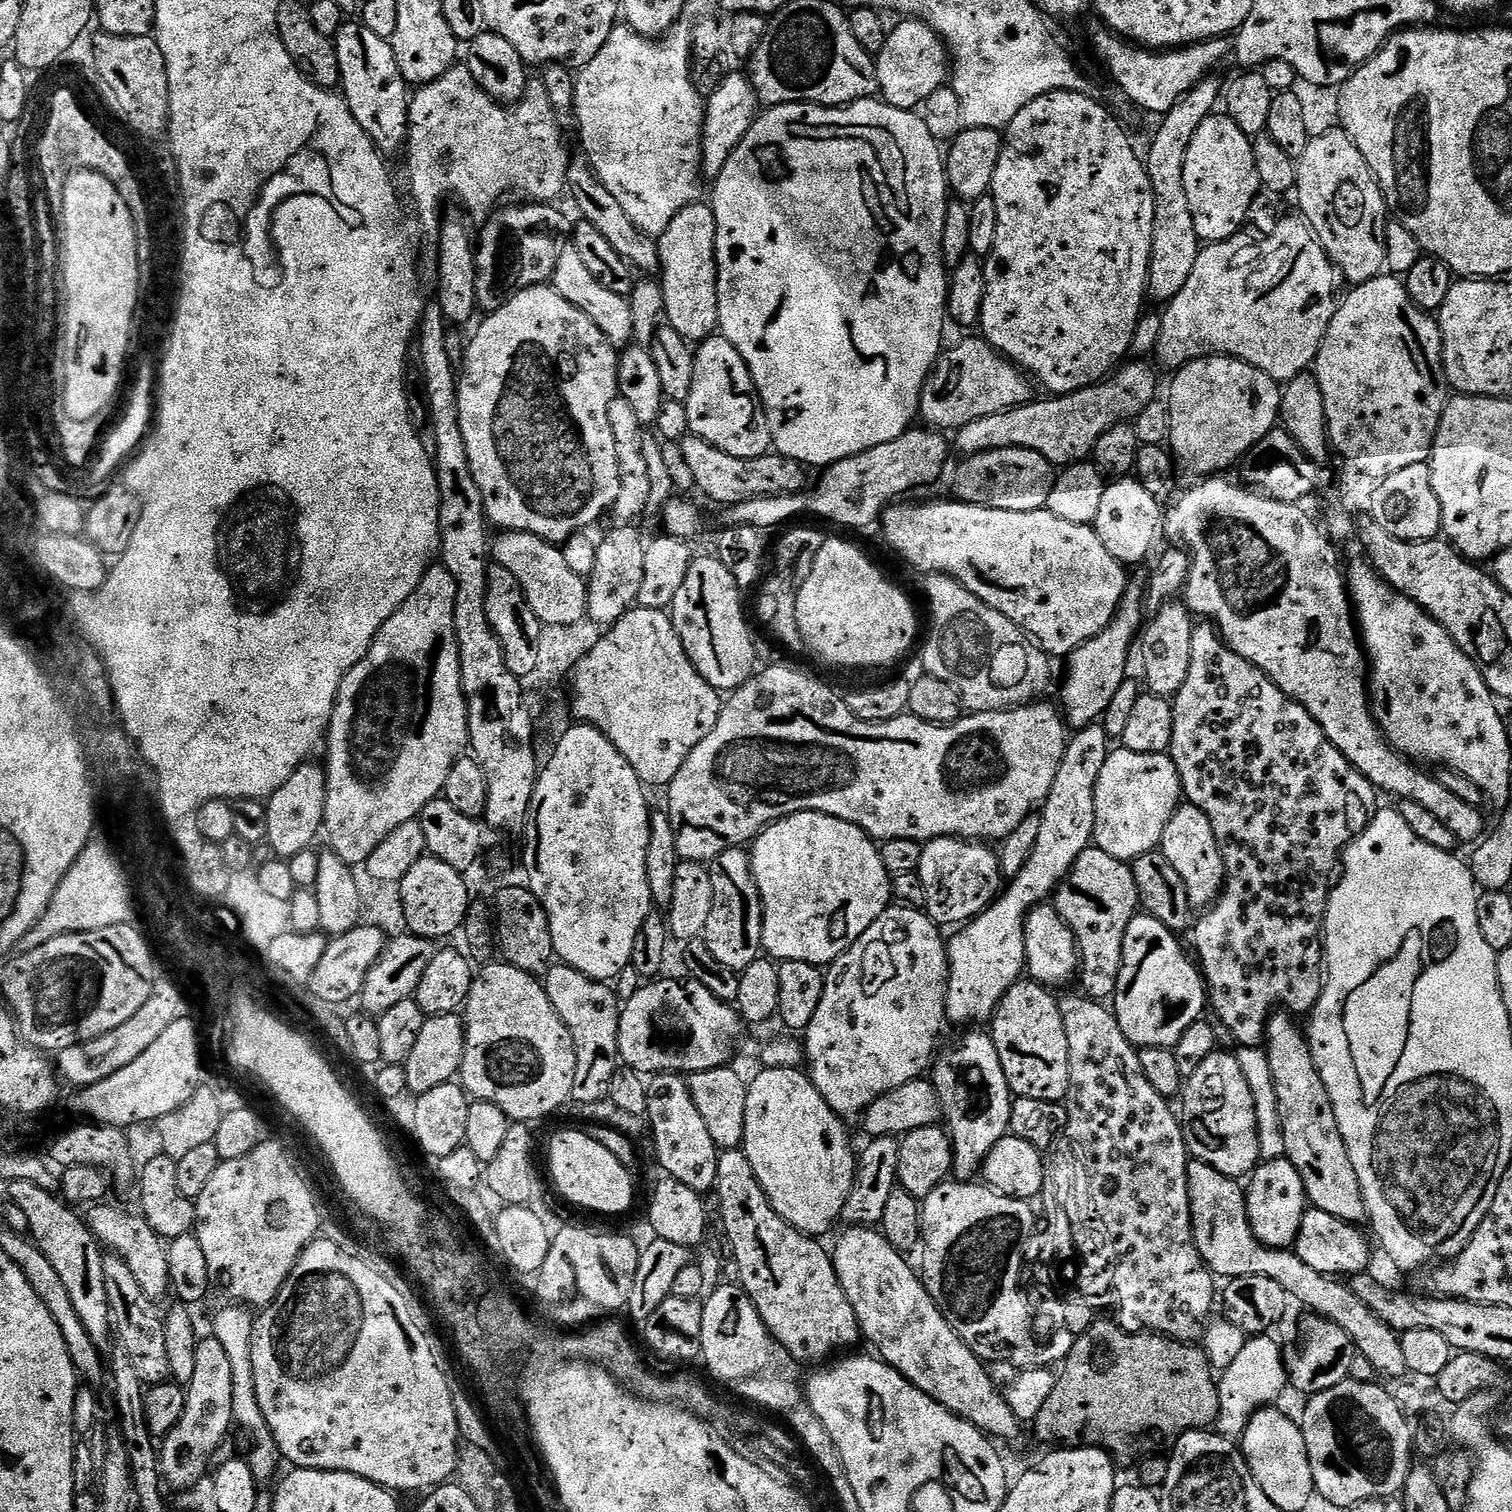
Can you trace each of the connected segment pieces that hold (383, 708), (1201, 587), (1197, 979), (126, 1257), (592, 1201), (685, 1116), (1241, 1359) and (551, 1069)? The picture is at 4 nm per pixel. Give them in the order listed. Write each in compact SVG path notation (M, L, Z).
M442 566L429 568L424 573L422 582L418 582L414 594L410 594L410 598L406 598L406 602L402 602L400 609L385 622L382 630L378 630L366 658L362 658L362 662L358 662L358 666L354 666L354 670L350 670L350 674L346 674L346 678L342 678L342 686L338 686L338 698L334 702L334 710L326 733L328 764L326 763L325 771L325 810L322 832L324 836L328 835L329 845L327 844L327 847L341 865L358 864L358 866L364 866L367 859L370 858L370 854L373 854L374 850L377 850L378 846L382 845L382 842L385 842L386 838L394 833L398 826L417 819L420 811L431 800L437 799L443 793L446 778L450 775L450 766L454 766L454 762L465 755L466 749L469 747L468 703L464 697L462 674L460 673L460 651L454 630L455 605L456 583L454 578L450 578L450 574Z
M1217 474L1214 476L1209 476L1207 478L1201 479L1199 482L1193 483L1196 484L1193 486L1193 488L1188 488L1185 490L1184 493L1181 494L1180 497L1177 498L1176 501L1173 502L1172 505L1167 505L1166 511L1163 513L1162 516L1162 532L1164 535L1164 532L1168 536L1173 536L1173 541L1179 542L1183 547L1186 549L1190 559L1188 562L1188 581L1186 582L1186 586L1184 587L1184 591L1182 593L1182 600L1183 603L1187 604L1189 612L1192 613L1193 617L1196 618L1203 618L1205 621L1211 622L1216 631L1220 633L1220 639L1224 641L1225 644L1228 645L1228 647L1232 648L1234 650L1234 654L1238 654L1242 658L1246 658L1246 662L1250 662L1257 668L1258 670L1262 670L1266 673L1266 675L1272 679L1273 682L1277 684L1282 691L1289 696L1291 700L1296 700L1299 702L1299 704L1304 707L1304 709L1312 715L1314 718L1314 722L1318 722L1318 726L1322 726L1322 730L1326 734L1326 738L1330 738L1330 742L1334 742L1334 746L1337 748L1337 750L1343 754L1345 758L1350 762L1352 765L1352 768L1358 770L1360 773L1363 774L1363 776L1372 784L1374 785L1379 791L1384 791L1390 793L1390 794L1396 794L1395 797L1398 797L1399 799L1410 799L1412 801L1415 801L1416 803L1420 804L1423 808L1426 808L1428 812L1431 812L1435 816L1435 818L1438 818L1438 820L1442 820L1444 825L1448 826L1450 828L1450 832L1454 834L1456 839L1459 841L1468 842L1470 840L1477 841L1486 830L1486 827L1484 828L1484 818L1480 811L1482 811L1477 805L1470 804L1468 802L1463 802L1462 798L1455 797L1453 793L1451 793L1450 790L1446 788L1446 786L1442 786L1440 782L1436 780L1436 778L1429 773L1426 774L1422 772L1420 769L1421 767L1418 767L1417 765L1414 765L1410 760L1408 760L1407 757L1404 757L1400 755L1400 753L1392 747L1391 744L1388 743L1387 740L1384 739L1383 736L1380 734L1380 727L1376 724L1376 719L1372 717L1372 705L1370 703L1370 697L1368 695L1368 685L1366 683L1366 653L1362 647L1362 641L1358 635L1358 628L1357 625L1354 623L1354 614L1353 611L1350 609L1350 597L1348 594L1348 589L1346 587L1346 576L1345 573L1342 571L1342 564L1340 568L1340 556L1338 553L1336 553L1337 545L1333 543L1331 539L1326 535L1325 529L1323 527L1320 528L1318 525L1315 524L1314 521L1311 520L1310 517L1307 516L1306 513L1303 512L1303 507L1301 507L1300 504L1287 504L1286 502L1278 502L1274 498L1270 498L1269 496L1263 495L1255 490L1253 490L1251 487L1245 486L1243 483L1237 482L1235 484L1232 480L1227 480L1229 477L1224 474Z
M1137 914L1126 930L1122 970L1114 981L1114 1011L1122 1034L1137 1049L1173 1049L1188 1027L1205 1015L1206 981L1201 969L1188 961L1176 940L1177 933L1147 914Z
M100 1202L89 1207L86 1213L86 1223L96 1240L109 1253L115 1254L130 1266L130 1274L134 1274L138 1286L142 1286L142 1294L146 1298L160 1302L164 1295L170 1292L170 1266L168 1265L168 1250L165 1241L150 1226L150 1222L144 1220L143 1215L135 1211L127 1212L116 1204Z
M587 1131L560 1132L549 1142L548 1172L557 1190L580 1208L616 1216L632 1204L633 1173L624 1168L622 1162L618 1162L618 1158L606 1150L606 1146L598 1146L598 1142L594 1142Z
M680 1074L653 1075L647 1081L648 1107L646 1120L652 1123L652 1140L656 1143L656 1156L671 1179L690 1186L690 1190L704 1194L715 1185L718 1162L718 1149L714 1138L710 1138L710 1130L706 1130L706 1122L702 1122L702 1114L698 1114L698 1106L694 1106L694 1098L690 1098L687 1079Z
M1258 1334L1258 1335L1249 1337L1245 1345L1241 1348L1240 1352L1238 1352L1238 1356L1236 1356L1236 1358L1234 1358L1234 1360L1232 1361L1232 1364L1230 1364L1230 1366L1221 1373L1221 1376L1219 1377L1219 1380L1217 1383L1217 1388L1219 1390L1219 1414L1216 1417L1216 1422L1215 1422L1215 1427L1219 1435L1227 1436L1229 1438L1236 1438L1236 1437L1239 1437L1240 1435L1243 1435L1244 1428L1247 1426L1252 1414L1262 1407L1267 1407L1268 1405L1275 1403L1276 1402L1275 1399L1281 1394L1283 1388L1287 1387L1287 1384L1288 1384L1287 1383L1287 1365L1286 1365L1283 1349L1281 1348L1280 1350L1277 1342L1272 1340L1270 1337L1271 1335L1268 1335L1268 1334Z
M497 962L485 963L483 967L475 973L472 985L470 986L468 1000L462 1009L462 1019L464 1022L464 1053L462 1054L462 1060L460 1062L458 1080L469 1097L475 1098L476 1100L485 1100L494 1106L498 1106L498 1110L502 1110L508 1115L509 1121L533 1122L532 1120L540 1120L543 1116L548 1116L551 1112L558 1111L564 1103L569 1103L569 1101L572 1100L574 1070L576 1069L574 1038L570 1038L570 1030L566 1030L562 1018L558 1018L558 1014L546 994L543 983L541 983L535 975L524 972L522 969L518 969L507 962L496 963Z

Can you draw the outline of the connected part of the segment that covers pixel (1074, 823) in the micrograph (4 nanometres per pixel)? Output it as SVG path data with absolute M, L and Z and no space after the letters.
M1095 724L1088 725L1085 728L1077 729L1073 736L1069 739L1068 744L1064 748L1064 757L1058 766L1058 774L1054 778L1054 786L1050 786L1050 794L1044 799L1042 811L1039 813L1040 821L1042 822L1042 830L1038 830L1038 842L1036 849L1030 854L1030 858L1026 862L1026 866L1022 866L1022 870L1018 875L1011 877L1010 883L1012 884L1003 889L984 909L980 915L976 916L973 920L969 920L967 924L963 925L950 939L947 941L948 945L948 992L944 996L944 1015L947 1023L951 1024L968 1024L964 1026L972 1026L975 1020L984 1020L984 1022L991 1021L992 1017L996 1015L996 1007L1000 1004L1000 999L1010 990L1010 986L1014 986L1016 981L1021 979L1026 972L1026 961L1024 959L1024 919L1028 916L1031 909L1035 908L1038 904L1043 904L1055 893L1061 880L1067 876L1068 872L1074 866L1074 862L1078 858L1078 854L1082 854L1082 850L1086 850L1093 843L1092 835L1094 834L1094 794L1098 786L1098 774L1102 774L1102 766L1106 766L1106 758L1110 751L1110 741L1105 733L1103 725Z

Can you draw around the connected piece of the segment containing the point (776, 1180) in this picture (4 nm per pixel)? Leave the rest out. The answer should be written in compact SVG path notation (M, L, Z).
M768 1066L763 1069L756 1077L751 1077L748 1085L748 1097L746 1098L746 1130L744 1131L744 1142L742 1150L746 1154L746 1158L750 1158L750 1166L754 1166L754 1174L756 1180L762 1186L762 1190L766 1194L766 1198L774 1206L774 1210L780 1215L786 1223L794 1226L800 1232L805 1232L813 1238L823 1237L823 1232L828 1232L832 1228L835 1220L839 1221L844 1215L844 1207L846 1206L846 1198L852 1189L854 1182L854 1174L856 1173L857 1153L852 1153L852 1140L848 1137L848 1132L844 1129L845 1121L834 1110L830 1110L830 1106L826 1102L826 1098L822 1098L822 1094L818 1094L818 1090L814 1086L812 1077L807 1071L800 1068L778 1068Z

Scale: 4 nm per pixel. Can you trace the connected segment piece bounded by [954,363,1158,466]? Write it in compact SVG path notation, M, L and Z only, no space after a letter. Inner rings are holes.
M1127 364L1089 388L1067 392L1064 396L1053 395L1051 398L1044 398L1048 400L1036 398L1031 404L1008 408L1005 412L990 414L986 418L978 418L962 426L955 433L955 451L957 448L962 454L961 457L967 458L976 456L979 452L992 452L996 448L1025 448L1042 454L1042 458L1046 458L1053 466L1067 466L1087 461L1092 455L1098 438L1102 438L1106 430L1110 430L1116 424L1135 421L1139 412L1146 410L1146 406L1150 406L1150 402L1157 399L1155 370L1148 364Z

